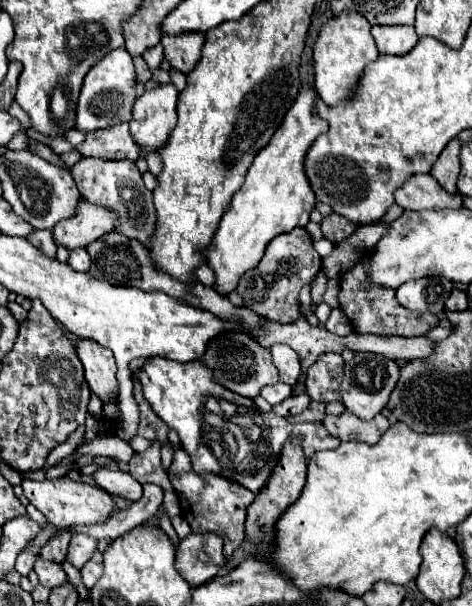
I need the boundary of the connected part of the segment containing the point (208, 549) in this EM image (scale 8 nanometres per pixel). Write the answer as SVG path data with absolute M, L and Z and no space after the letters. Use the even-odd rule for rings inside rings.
M213 532L189 534L183 538L175 558L177 572L191 582L193 588L213 580L227 562L223 556L223 538Z

